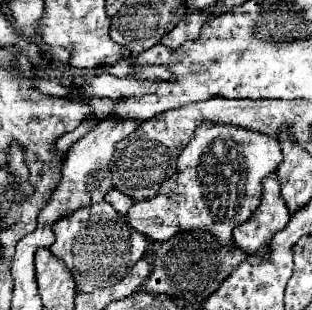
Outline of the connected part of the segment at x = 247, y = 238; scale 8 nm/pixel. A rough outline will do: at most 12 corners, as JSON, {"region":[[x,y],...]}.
{"region":[[277,174],[263,182],[257,214],[233,230],[247,252],[265,252],[291,214],[281,202]]}

